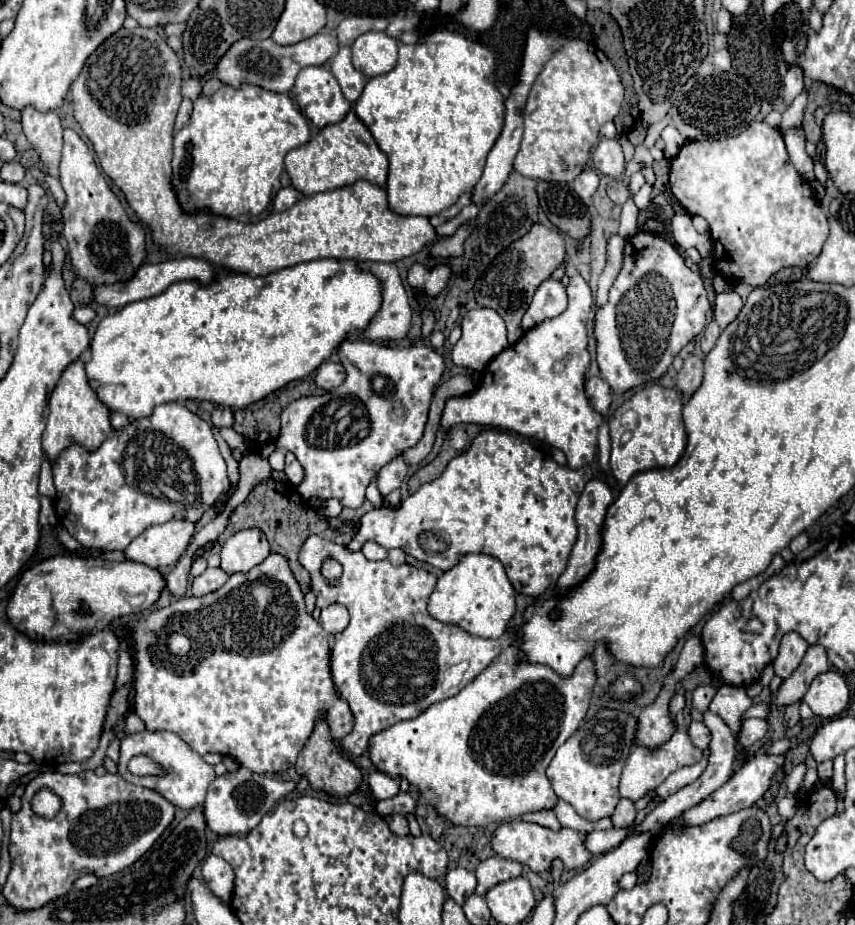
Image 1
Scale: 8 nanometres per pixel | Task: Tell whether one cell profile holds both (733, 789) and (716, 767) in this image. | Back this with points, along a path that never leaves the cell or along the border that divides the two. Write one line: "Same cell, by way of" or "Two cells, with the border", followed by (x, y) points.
Two cells, with the border (670, 825), (673, 819), (681, 816), (691, 807), (699, 805), (701, 801), (710, 797), (719, 787), (722, 787), (736, 771), (738, 765)

